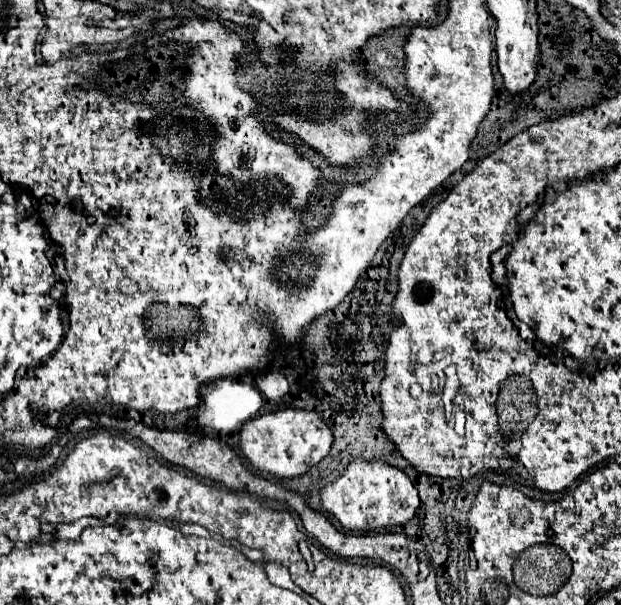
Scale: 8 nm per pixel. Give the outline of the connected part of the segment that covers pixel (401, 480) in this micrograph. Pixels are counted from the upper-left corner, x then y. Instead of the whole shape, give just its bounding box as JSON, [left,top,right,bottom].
[321,460,419,530]

